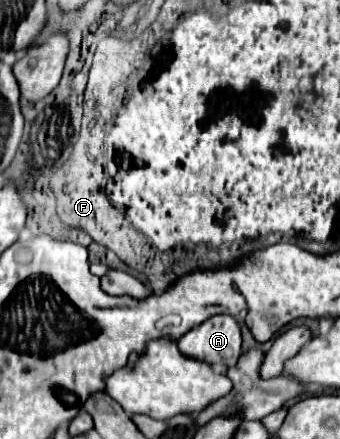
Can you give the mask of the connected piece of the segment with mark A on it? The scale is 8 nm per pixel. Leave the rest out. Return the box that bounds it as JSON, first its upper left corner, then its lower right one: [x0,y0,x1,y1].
[178,315,240,367]

